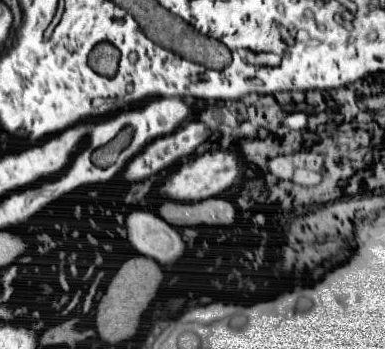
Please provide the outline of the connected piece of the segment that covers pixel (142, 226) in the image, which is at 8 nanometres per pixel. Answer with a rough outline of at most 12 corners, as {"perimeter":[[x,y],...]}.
{"perimeter":[[156,212],[126,216],[130,246],[158,264],[184,256],[184,240]]}

